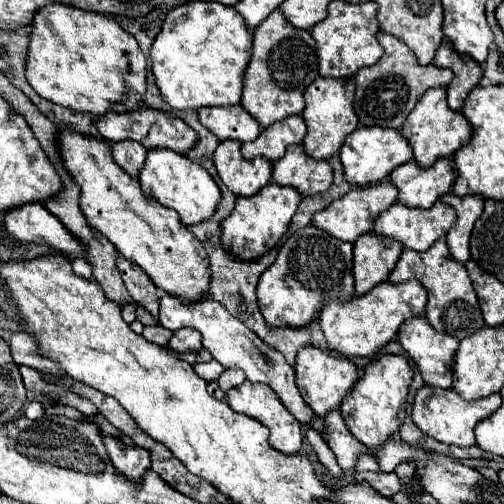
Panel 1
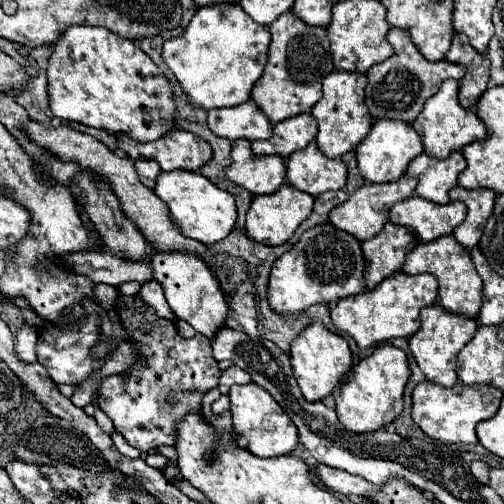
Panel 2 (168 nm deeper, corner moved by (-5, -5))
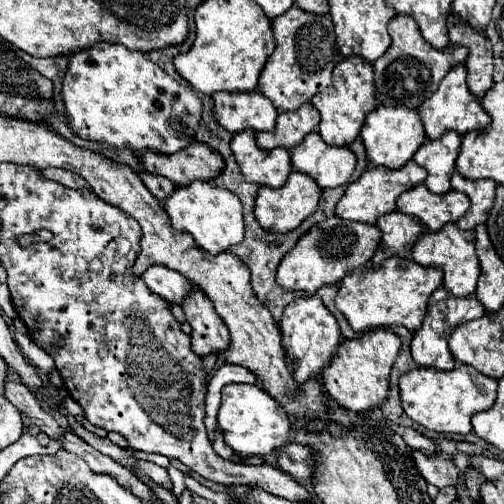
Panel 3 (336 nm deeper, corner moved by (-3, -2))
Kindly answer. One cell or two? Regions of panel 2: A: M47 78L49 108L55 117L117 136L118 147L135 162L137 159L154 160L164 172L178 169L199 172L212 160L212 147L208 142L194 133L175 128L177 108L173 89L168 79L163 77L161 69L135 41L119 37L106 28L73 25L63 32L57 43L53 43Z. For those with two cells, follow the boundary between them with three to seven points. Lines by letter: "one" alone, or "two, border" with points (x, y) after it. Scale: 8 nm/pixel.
A: two, border (174, 128), (163, 137), (147, 143), (133, 141), (121, 134), (117, 136)

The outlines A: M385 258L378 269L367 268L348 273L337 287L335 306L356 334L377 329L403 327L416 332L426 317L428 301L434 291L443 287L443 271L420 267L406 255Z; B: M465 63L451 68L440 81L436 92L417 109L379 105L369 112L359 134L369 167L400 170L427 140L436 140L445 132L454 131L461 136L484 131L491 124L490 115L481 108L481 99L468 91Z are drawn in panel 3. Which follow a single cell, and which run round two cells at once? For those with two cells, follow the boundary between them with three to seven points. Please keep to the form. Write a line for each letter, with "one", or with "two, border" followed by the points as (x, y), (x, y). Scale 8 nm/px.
A: one
B: two, border (417, 109), (416, 112), (421, 119), (423, 132), (427, 139)

